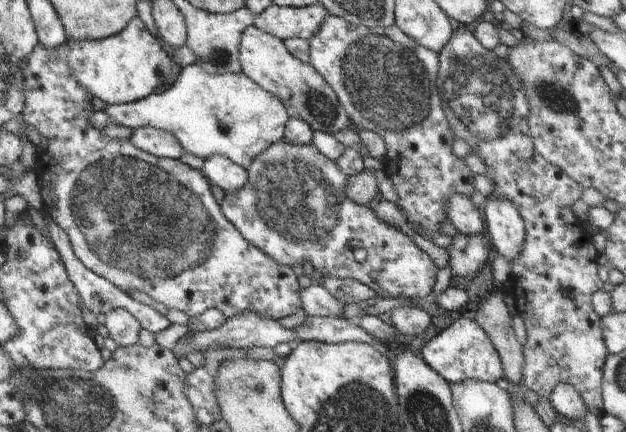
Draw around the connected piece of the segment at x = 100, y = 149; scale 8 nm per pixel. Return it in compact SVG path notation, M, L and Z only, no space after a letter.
M66 42L60 43L56 48L47 49L42 43L38 43L34 50L29 54L29 58L25 60L21 73L23 74L23 91L25 94L22 116L20 118L24 124L28 124L37 130L41 136L41 145L37 147L37 161L34 166L35 174L39 179L42 200L45 204L45 214L50 216L58 226L66 232L69 238L73 253L76 258L84 264L88 270L94 272L98 276L105 278L108 282L114 284L125 293L128 290L140 290L144 294L148 294L150 298L164 304L166 308L174 308L180 310L190 317L202 314L208 309L218 309L226 318L231 319L243 312L250 311L254 314L272 319L275 321L282 320L286 316L296 314L303 309L302 301L299 297L300 286L298 279L292 271L292 267L278 264L269 256L266 256L259 248L250 244L238 232L238 229L222 214L221 206L218 204L212 191L210 190L209 180L198 169L193 169L189 165L182 163L180 159L160 158L135 147L130 139L108 138L101 130L98 130L89 119L94 112L91 100L92 96L85 91L81 84L71 75L69 64L67 61L69 48Z

